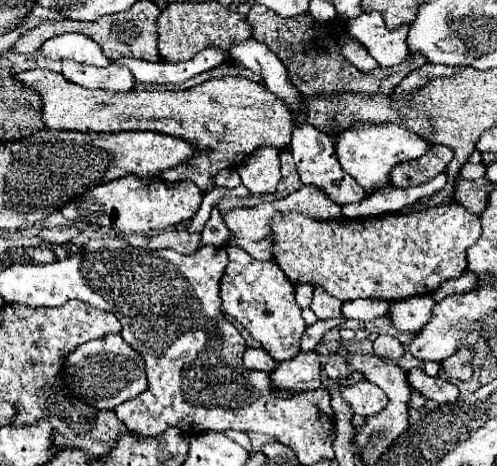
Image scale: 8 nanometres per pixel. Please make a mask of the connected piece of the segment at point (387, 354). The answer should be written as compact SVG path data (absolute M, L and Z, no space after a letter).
M379 336L375 342L373 342L373 352L383 358L383 360L389 360L389 362L397 362L401 356L403 356L403 346L397 338L393 336Z

